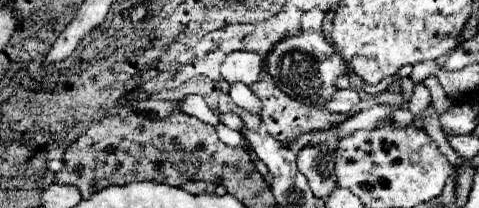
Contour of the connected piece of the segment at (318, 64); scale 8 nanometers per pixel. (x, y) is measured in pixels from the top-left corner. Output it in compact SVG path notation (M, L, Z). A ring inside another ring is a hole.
M304 30L296 36L278 42L268 58L268 72L282 92L286 92L288 96L292 96L302 104L318 104L318 106L326 106L332 94L338 92L336 86L338 78L352 76L350 66L340 58L338 52L332 50L324 34L312 30Z

